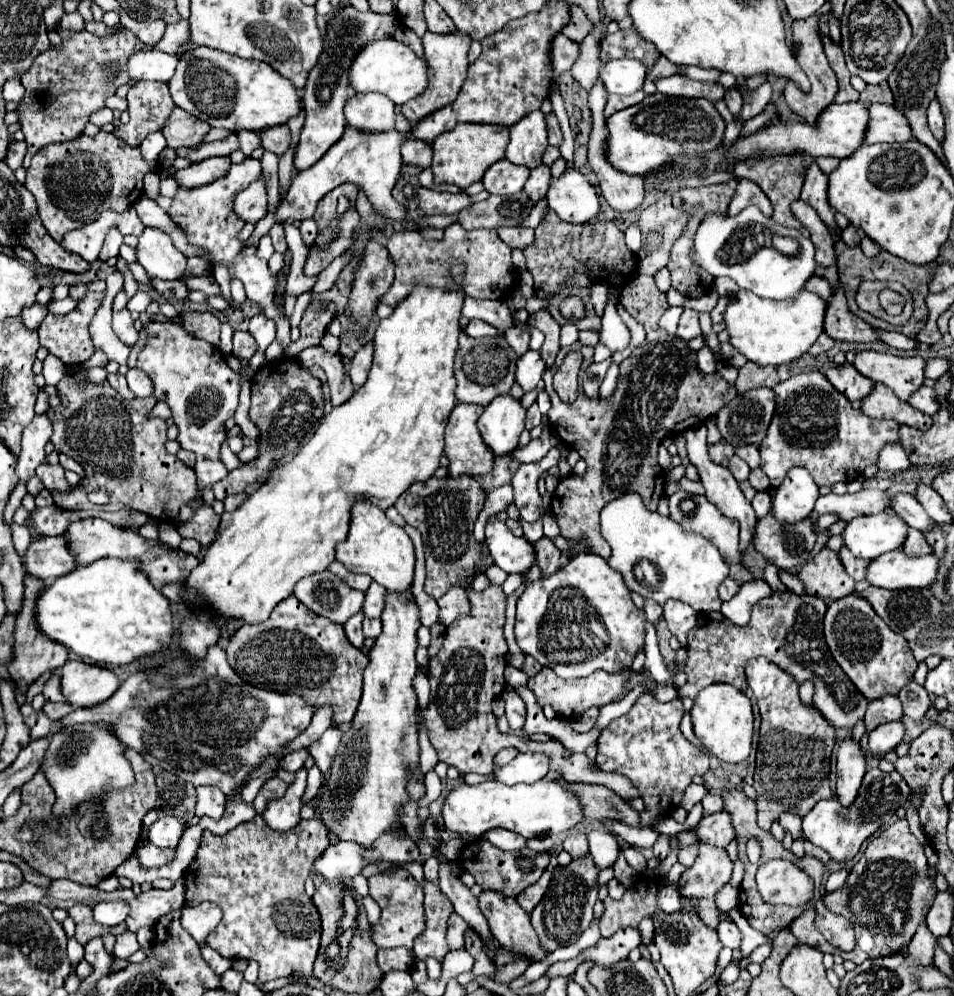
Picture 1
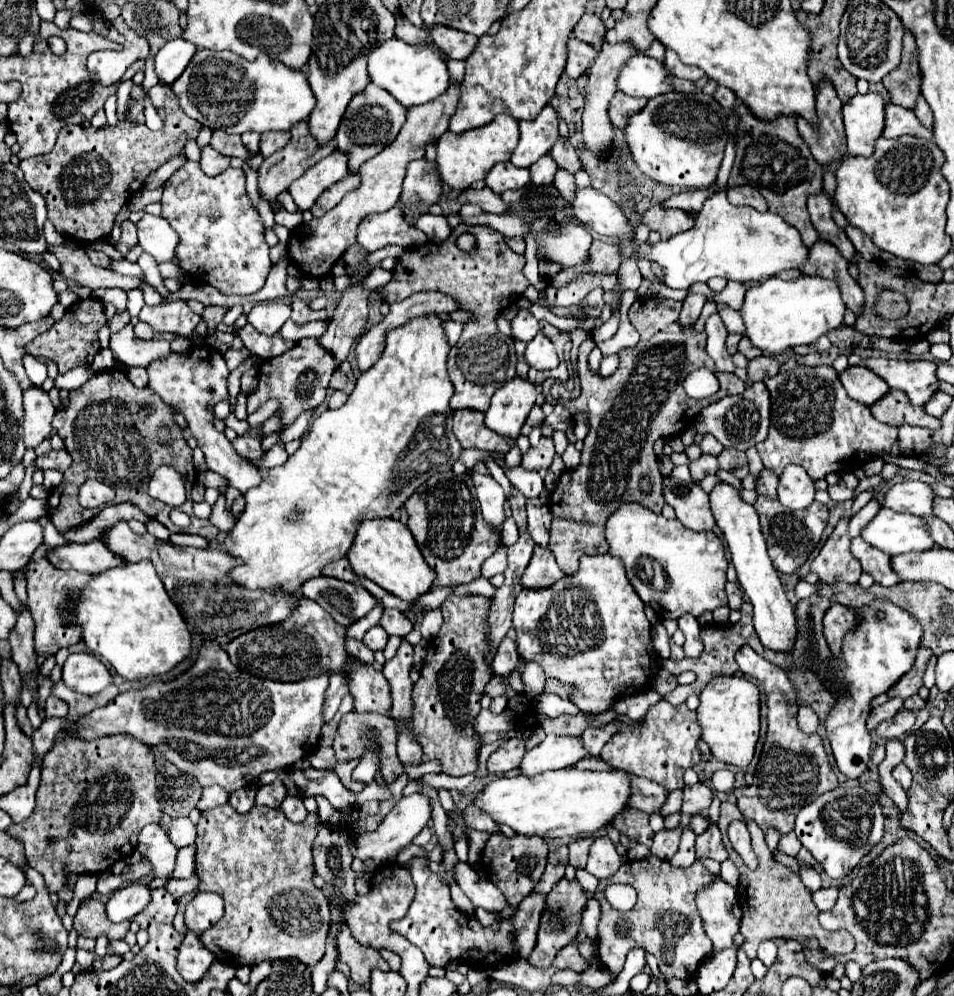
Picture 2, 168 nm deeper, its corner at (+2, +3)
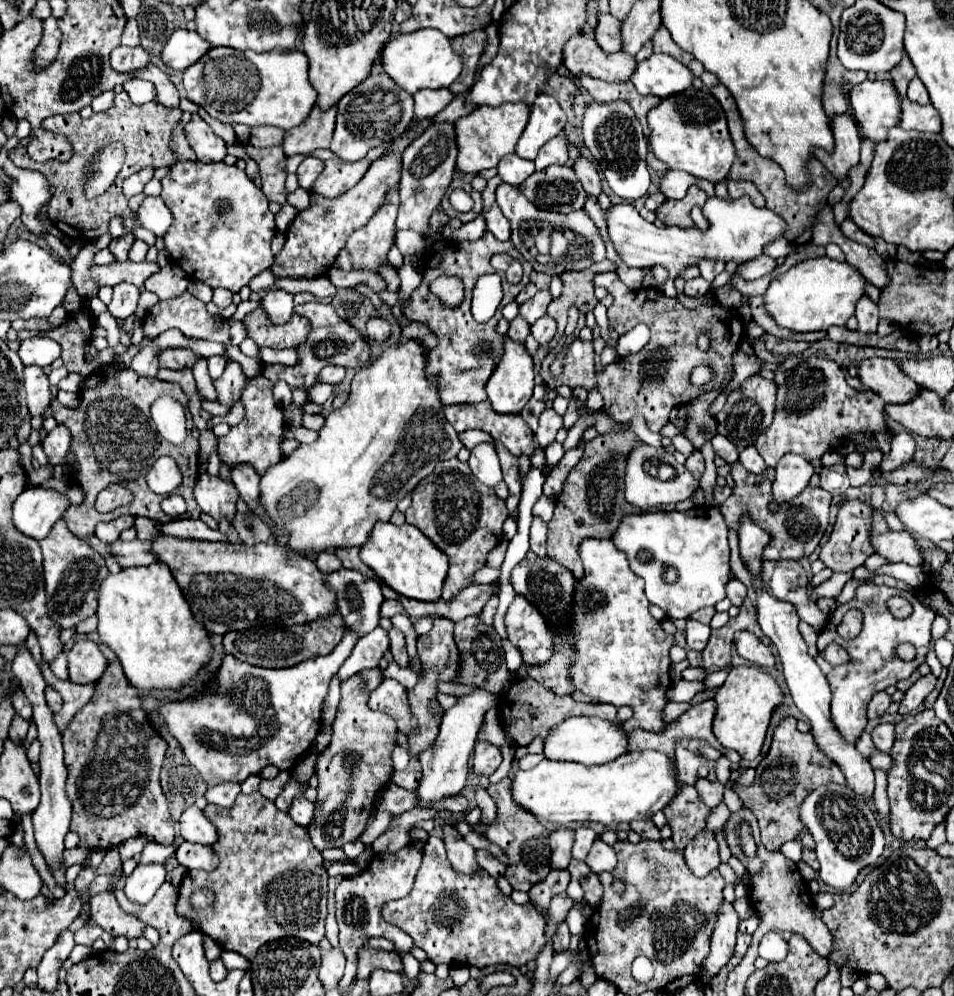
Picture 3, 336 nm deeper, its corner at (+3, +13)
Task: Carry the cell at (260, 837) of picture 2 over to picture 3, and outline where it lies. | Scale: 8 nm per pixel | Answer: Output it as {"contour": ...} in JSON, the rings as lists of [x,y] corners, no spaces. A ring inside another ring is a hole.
{"contour":[[[259,792],[249,796],[239,794],[231,808],[207,804],[203,812],[211,824],[217,826],[217,842],[211,844],[211,850],[219,856],[219,866],[211,872],[186,872],[179,886],[177,914],[193,924],[199,924],[201,932],[211,936],[223,950],[239,952],[247,960],[253,960],[263,944],[281,938],[299,938],[319,946],[319,942],[325,938],[327,870],[323,866],[321,852],[309,840],[307,828],[295,824],[287,812],[277,810],[277,806]],[[195,888],[211,888],[215,892],[217,898],[211,910],[191,910],[189,896]]]}

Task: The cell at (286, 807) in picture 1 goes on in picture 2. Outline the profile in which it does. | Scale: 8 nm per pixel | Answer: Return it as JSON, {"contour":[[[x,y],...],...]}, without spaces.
{"contour":[[[288,796],[284,802],[282,802],[282,806],[280,806],[280,810],[286,814],[286,818],[288,820],[292,820],[292,822],[302,822],[304,818],[306,818],[306,808],[304,808],[304,804],[302,804],[302,800],[298,800],[296,796]]]}

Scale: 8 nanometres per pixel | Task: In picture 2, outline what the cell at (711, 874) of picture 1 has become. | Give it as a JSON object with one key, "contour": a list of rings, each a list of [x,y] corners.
{"contour":[[[716,876],[714,884],[702,888],[696,896],[700,916],[704,920],[704,930],[714,944],[714,950],[726,950],[732,946],[732,936],[738,932],[740,922],[732,914],[732,906],[738,902],[736,888],[722,882]]]}

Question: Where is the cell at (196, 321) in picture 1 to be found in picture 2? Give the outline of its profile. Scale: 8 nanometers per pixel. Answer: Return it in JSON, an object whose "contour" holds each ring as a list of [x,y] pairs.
{"contour":[[[206,306],[202,320],[208,324],[208,332],[214,332],[214,328],[222,322],[224,314],[228,312],[228,306]]]}

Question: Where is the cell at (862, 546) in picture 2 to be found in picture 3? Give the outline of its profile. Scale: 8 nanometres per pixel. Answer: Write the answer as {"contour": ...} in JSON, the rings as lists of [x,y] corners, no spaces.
{"contour":[[[887,530],[883,534],[871,534],[869,538],[875,554],[885,558],[887,562],[905,562],[909,566],[919,566],[919,550],[915,540],[907,532]]]}

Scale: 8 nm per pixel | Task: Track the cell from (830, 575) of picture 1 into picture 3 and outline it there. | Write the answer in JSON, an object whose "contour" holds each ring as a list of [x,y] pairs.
{"contour":[[[849,500],[839,508],[833,532],[829,536],[829,540],[825,542],[825,546],[821,548],[819,560],[831,568],[833,572],[853,572],[857,566],[861,566],[867,556],[873,554],[871,546],[867,544],[869,538],[869,524],[871,524],[871,508],[859,500]]]}

